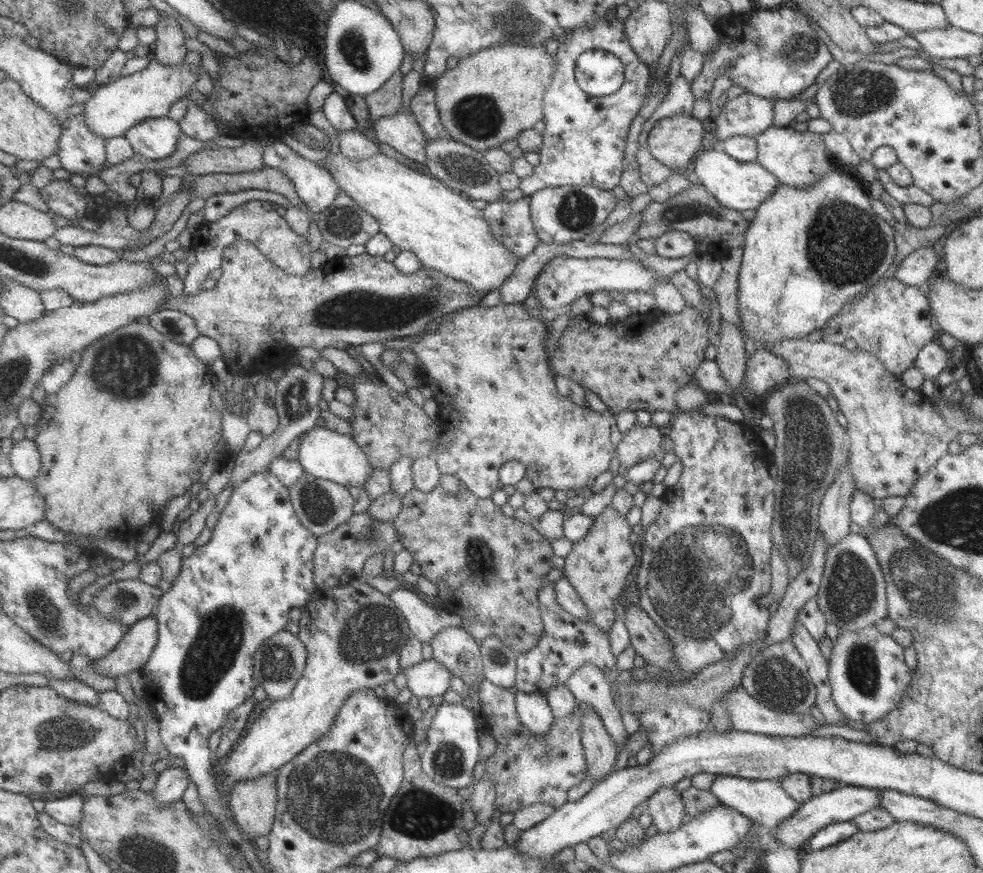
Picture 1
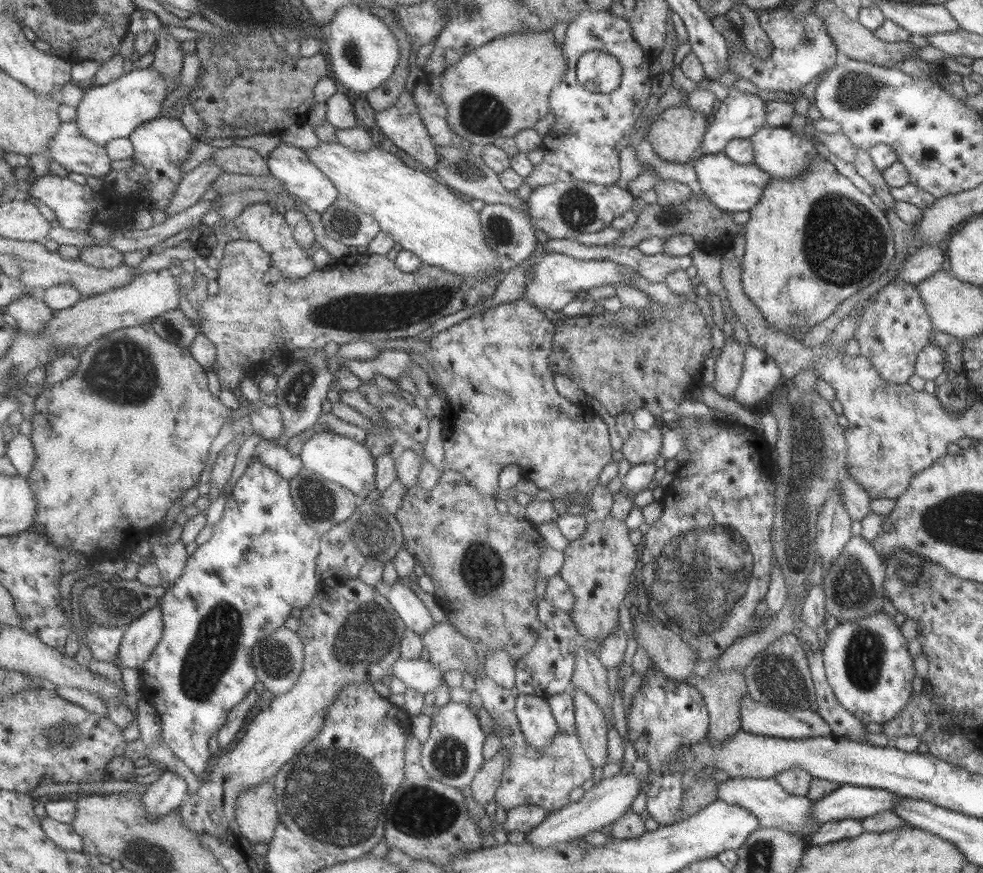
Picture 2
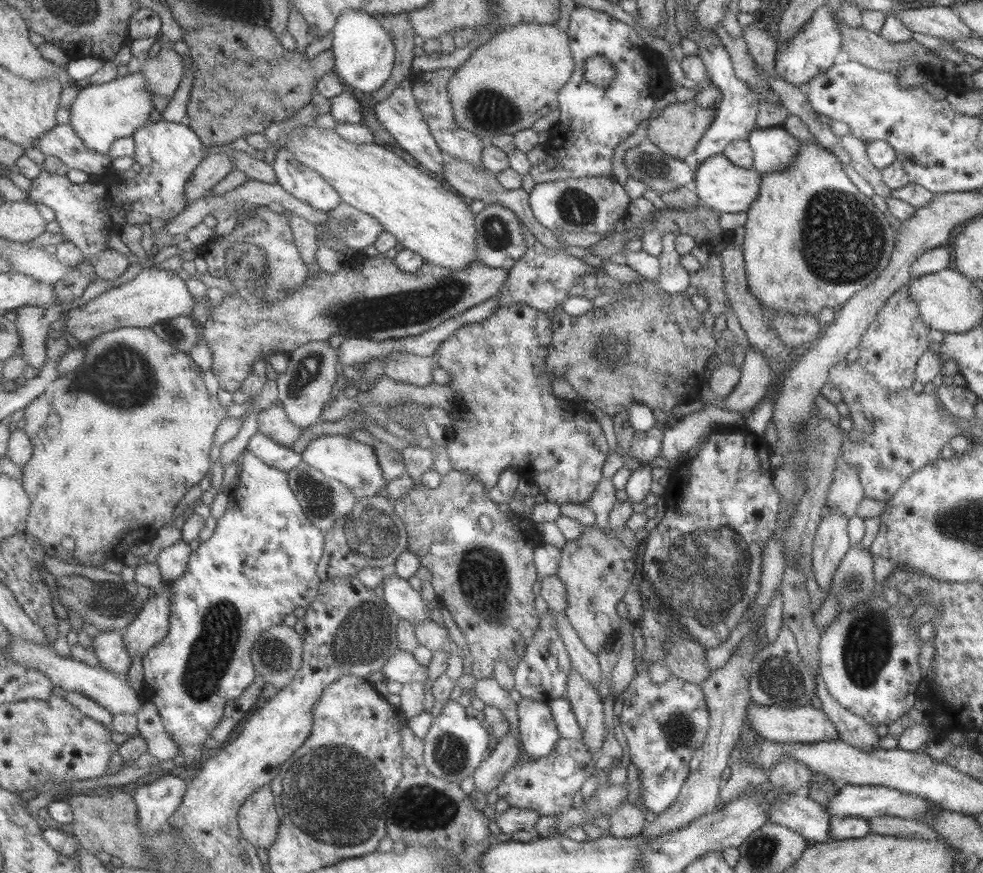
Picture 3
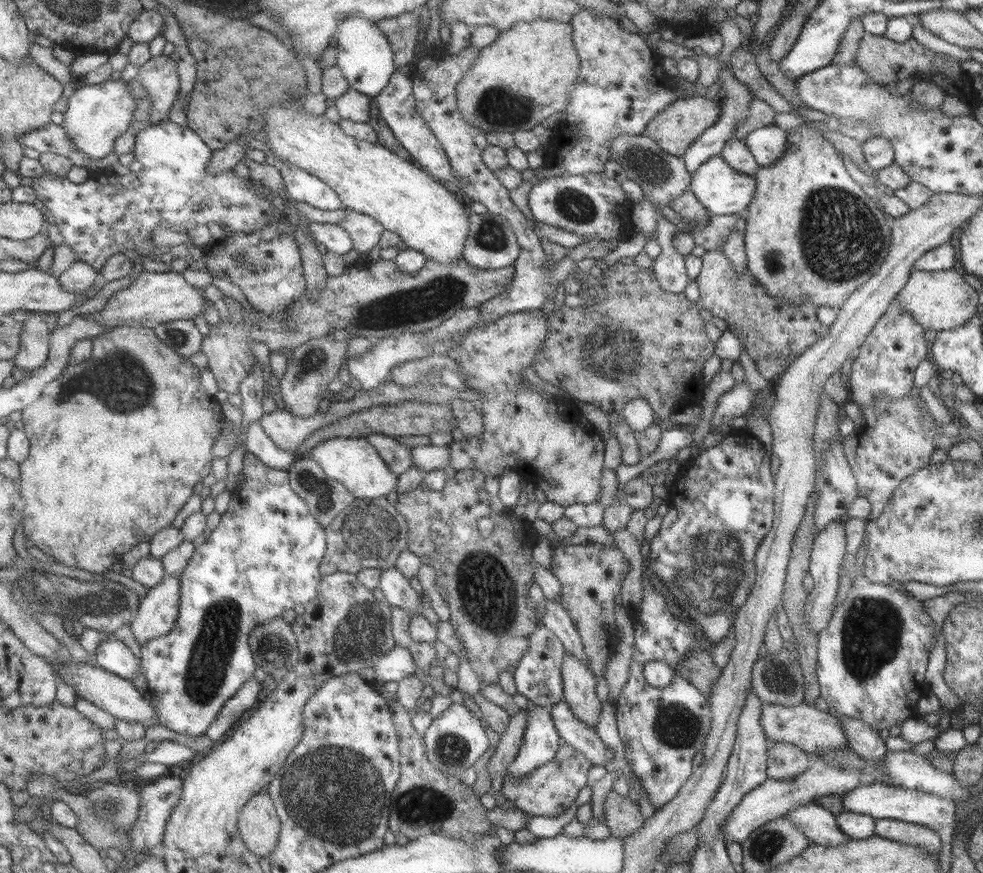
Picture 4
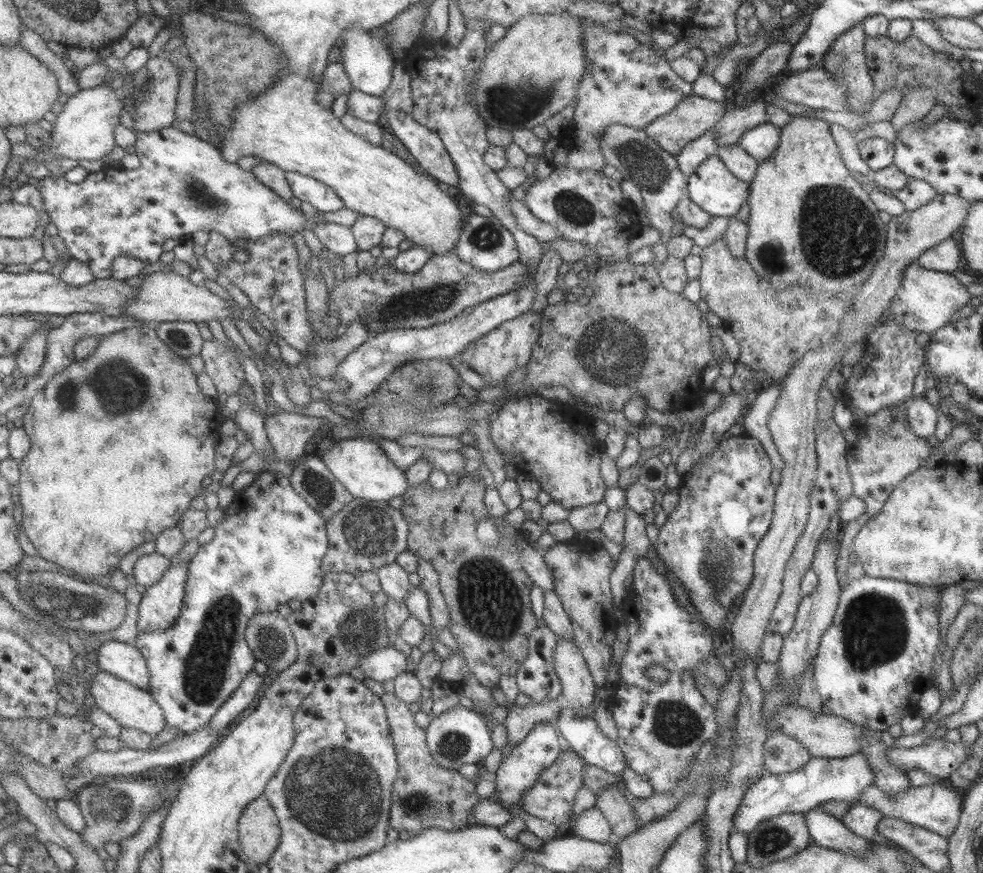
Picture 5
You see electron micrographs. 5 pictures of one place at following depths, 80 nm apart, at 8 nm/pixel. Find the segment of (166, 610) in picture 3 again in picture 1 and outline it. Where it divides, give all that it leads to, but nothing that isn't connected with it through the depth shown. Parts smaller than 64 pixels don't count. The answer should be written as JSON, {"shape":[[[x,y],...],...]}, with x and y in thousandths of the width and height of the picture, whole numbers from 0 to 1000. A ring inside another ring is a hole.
{"shape":[[[159,704],[146,708],[138,712],[131,721],[131,724],[125,730],[125,733],[120,738],[120,742],[111,748],[108,753],[93,756],[93,763],[98,763],[98,767],[105,774],[117,777],[133,772],[135,767],[140,770],[153,757],[154,750],[157,748],[157,742],[161,739],[162,731],[162,714]]]}

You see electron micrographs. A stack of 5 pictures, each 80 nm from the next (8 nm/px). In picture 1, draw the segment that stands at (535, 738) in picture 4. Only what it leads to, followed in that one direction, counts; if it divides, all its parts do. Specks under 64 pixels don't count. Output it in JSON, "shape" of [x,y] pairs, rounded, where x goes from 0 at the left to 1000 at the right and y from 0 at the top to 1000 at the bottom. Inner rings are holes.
{"shape":[[[525,792],[522,812],[525,814],[530,832],[536,835],[542,845],[552,845],[552,841],[565,825],[550,794]]]}

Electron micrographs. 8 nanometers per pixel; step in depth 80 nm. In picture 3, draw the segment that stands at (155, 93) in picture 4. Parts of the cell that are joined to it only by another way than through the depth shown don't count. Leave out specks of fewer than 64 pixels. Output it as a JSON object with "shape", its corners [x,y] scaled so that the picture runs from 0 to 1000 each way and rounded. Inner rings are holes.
{"shape":[[[163,44],[163,47],[164,57],[159,65],[144,73],[143,80],[148,84],[156,103],[164,110],[173,111],[174,115],[188,85],[187,66],[180,57],[174,56],[171,46]]]}

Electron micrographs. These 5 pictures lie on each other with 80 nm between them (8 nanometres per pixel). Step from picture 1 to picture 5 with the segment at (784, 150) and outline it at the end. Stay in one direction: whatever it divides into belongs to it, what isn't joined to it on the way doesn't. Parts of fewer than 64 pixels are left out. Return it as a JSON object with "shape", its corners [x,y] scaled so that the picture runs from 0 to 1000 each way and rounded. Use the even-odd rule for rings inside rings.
{"shape":[[[774,140],[756,151],[750,164],[772,187],[780,183],[788,174],[792,159],[792,145]]]}

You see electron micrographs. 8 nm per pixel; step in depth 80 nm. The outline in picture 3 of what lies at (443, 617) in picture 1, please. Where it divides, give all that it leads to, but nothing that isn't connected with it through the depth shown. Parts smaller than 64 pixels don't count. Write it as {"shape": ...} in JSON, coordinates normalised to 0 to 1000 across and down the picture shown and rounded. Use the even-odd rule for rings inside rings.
{"shape":[[[399,654],[394,658],[396,661],[391,668],[390,687],[400,698],[400,701],[407,708],[421,716],[430,712],[435,707],[432,703],[433,693],[427,678],[421,676],[414,664],[402,660]]]}

